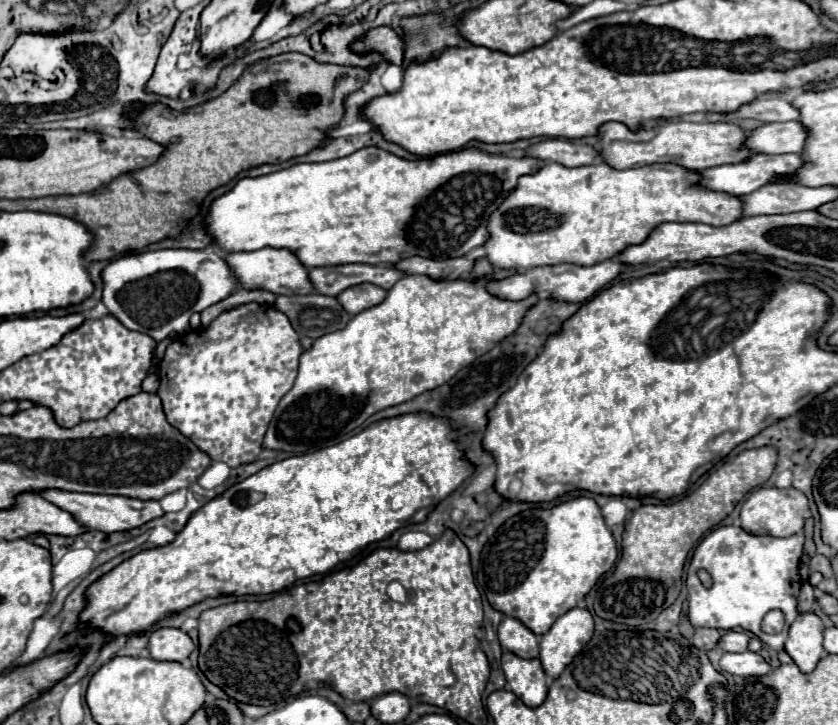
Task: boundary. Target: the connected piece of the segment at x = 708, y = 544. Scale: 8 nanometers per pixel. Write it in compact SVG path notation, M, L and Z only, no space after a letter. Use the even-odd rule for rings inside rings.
M722 525L712 529L696 547L690 567L688 567L688 619L694 627L712 629L736 629L742 627L776 651L784 649L786 633L790 623L798 617L796 599L800 593L800 559L804 547L804 533L774 539L760 537L742 531L738 525ZM704 569L712 577L712 587L706 589L698 579L698 571ZM772 609L780 609L786 617L786 625L780 635L768 635L762 631L760 623L764 615Z

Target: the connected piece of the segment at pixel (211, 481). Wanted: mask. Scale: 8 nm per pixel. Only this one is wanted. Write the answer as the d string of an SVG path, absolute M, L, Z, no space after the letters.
M212 463L208 467L208 471L198 479L198 485L204 489L214 489L218 485L222 485L230 475L230 467L226 463Z

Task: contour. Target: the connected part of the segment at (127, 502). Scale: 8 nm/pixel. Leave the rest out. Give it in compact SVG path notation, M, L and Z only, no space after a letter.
M42 491L42 497L60 509L72 513L78 523L96 529L96 531L130 531L134 527L142 527L144 523L162 517L164 509L158 501L142 501L142 499L130 499L120 495L90 495L90 493L68 493L68 491Z

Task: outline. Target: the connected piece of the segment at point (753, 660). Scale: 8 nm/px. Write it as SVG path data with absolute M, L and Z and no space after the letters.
M752 651L724 653L720 659L720 669L738 677L760 677L770 673L770 665L764 661L764 657Z

